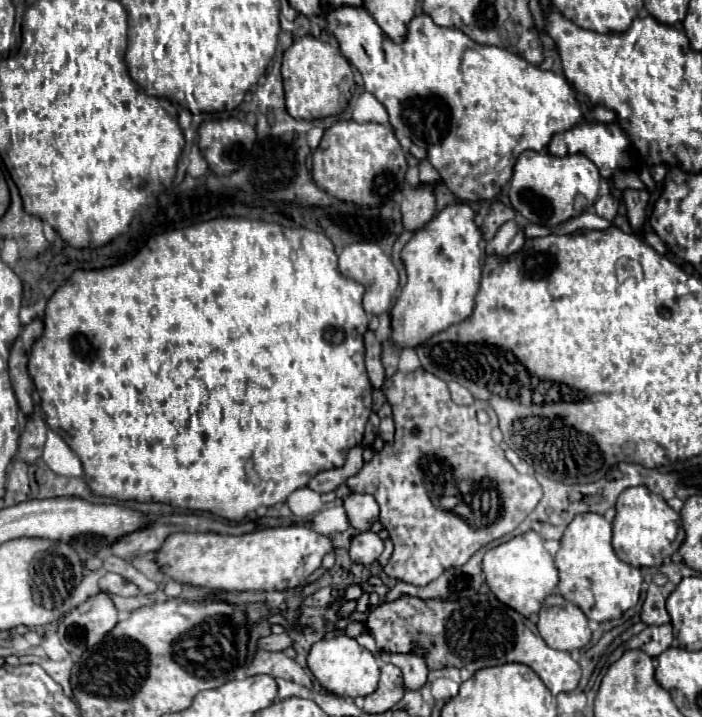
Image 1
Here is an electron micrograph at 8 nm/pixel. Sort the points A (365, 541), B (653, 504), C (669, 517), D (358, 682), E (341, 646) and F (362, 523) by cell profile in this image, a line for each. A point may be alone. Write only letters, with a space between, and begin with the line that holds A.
A
B C
D E
F

